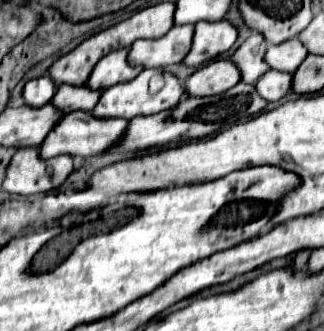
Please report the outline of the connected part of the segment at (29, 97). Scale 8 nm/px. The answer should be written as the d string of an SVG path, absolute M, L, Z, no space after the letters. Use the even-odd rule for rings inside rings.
M47 75L27 81L25 87L23 87L25 105L29 105L29 107L43 107L45 103L51 101L55 89L57 89L57 85Z

